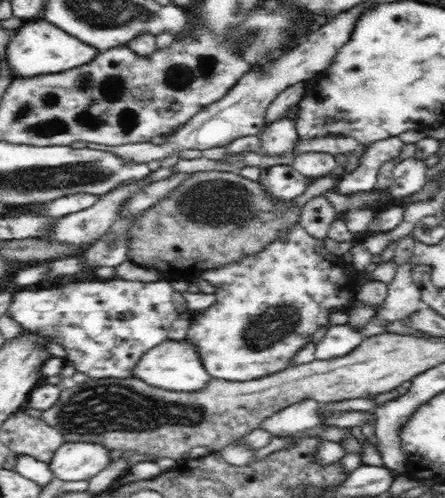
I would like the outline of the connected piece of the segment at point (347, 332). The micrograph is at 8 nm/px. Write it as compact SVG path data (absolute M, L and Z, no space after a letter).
M332 325L324 337L316 342L314 355L318 360L332 360L351 353L364 340L360 331L348 325Z

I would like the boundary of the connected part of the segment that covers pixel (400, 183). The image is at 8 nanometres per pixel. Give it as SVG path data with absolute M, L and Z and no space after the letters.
M403 160L394 168L394 183L387 189L394 198L404 198L420 190L427 182L427 167L424 160Z

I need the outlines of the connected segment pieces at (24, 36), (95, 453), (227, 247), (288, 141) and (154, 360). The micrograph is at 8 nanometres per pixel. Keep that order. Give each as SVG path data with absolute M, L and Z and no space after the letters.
M36 20L30 24L24 24L20 30L16 30L12 42L8 44L8 62L12 68L14 78L16 76L36 76L36 74L48 74L48 72L64 72L70 68L76 68L80 64L88 64L96 52L88 48L88 44L80 44L80 40L72 40L66 32L60 32L60 28L52 28L46 20Z
M84 441L65 442L52 454L48 469L52 471L52 478L64 482L88 481L104 470L110 462L108 448L100 444Z
M194 172L189 175L182 183L178 184L168 196L164 196L162 200L158 200L152 208L144 210L140 215L132 219L132 226L128 228L128 254L126 254L128 260L134 262L141 267L148 267L158 270L158 273L162 273L165 276L164 280L184 280L189 282L193 277L200 275L201 271L208 269L220 268L230 263L235 263L236 260L240 260L242 257L252 255L258 251L261 251L270 241L274 240L280 232L286 228L292 228L292 225L298 225L300 222L301 208L293 204L293 201L282 200L277 196L274 196L270 187L262 186L259 182L250 181L244 176L238 174L238 172Z
M292 119L268 122L256 136L259 139L260 154L268 157L289 155L298 142L296 125Z
M184 339L166 340L140 356L139 363L135 365L135 368L132 368L132 377L146 381L148 385L153 387L176 392L199 391L210 380L208 372L204 370L204 366L200 362L198 352L194 350L194 345Z

